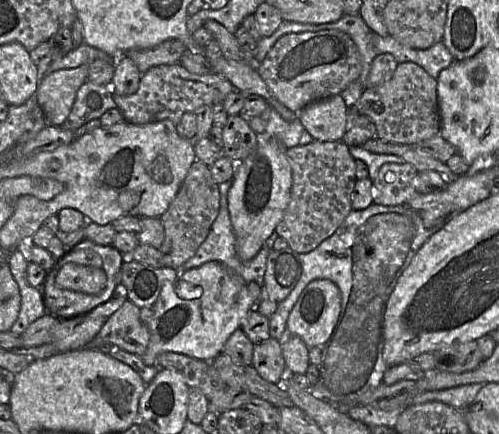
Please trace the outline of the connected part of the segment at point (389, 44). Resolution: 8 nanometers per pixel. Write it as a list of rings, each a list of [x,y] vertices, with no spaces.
[[[374,33],[372,43],[377,55],[389,53],[395,57],[398,63],[414,62],[436,80],[440,72],[455,61],[443,41],[427,49],[414,49],[401,44],[390,35],[383,37]]]

